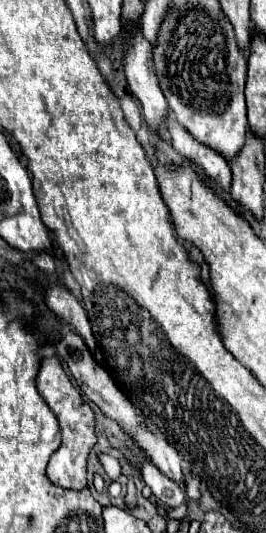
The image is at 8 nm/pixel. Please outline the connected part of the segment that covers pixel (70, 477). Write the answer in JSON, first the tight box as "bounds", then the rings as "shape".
{"bounds":[37,357,97,489],"shape":[[[49,357],[49,359],[41,361],[41,369],[37,373],[37,389],[39,389],[39,395],[45,399],[45,403],[49,405],[49,409],[55,413],[55,417],[59,421],[59,427],[61,427],[61,433],[63,433],[63,441],[61,441],[59,449],[49,459],[47,477],[55,485],[61,485],[61,487],[83,489],[87,485],[87,479],[85,479],[87,453],[97,443],[95,433],[93,433],[93,425],[95,425],[93,411],[91,411],[89,403],[83,401],[79,389],[65,375],[59,357]]]}

